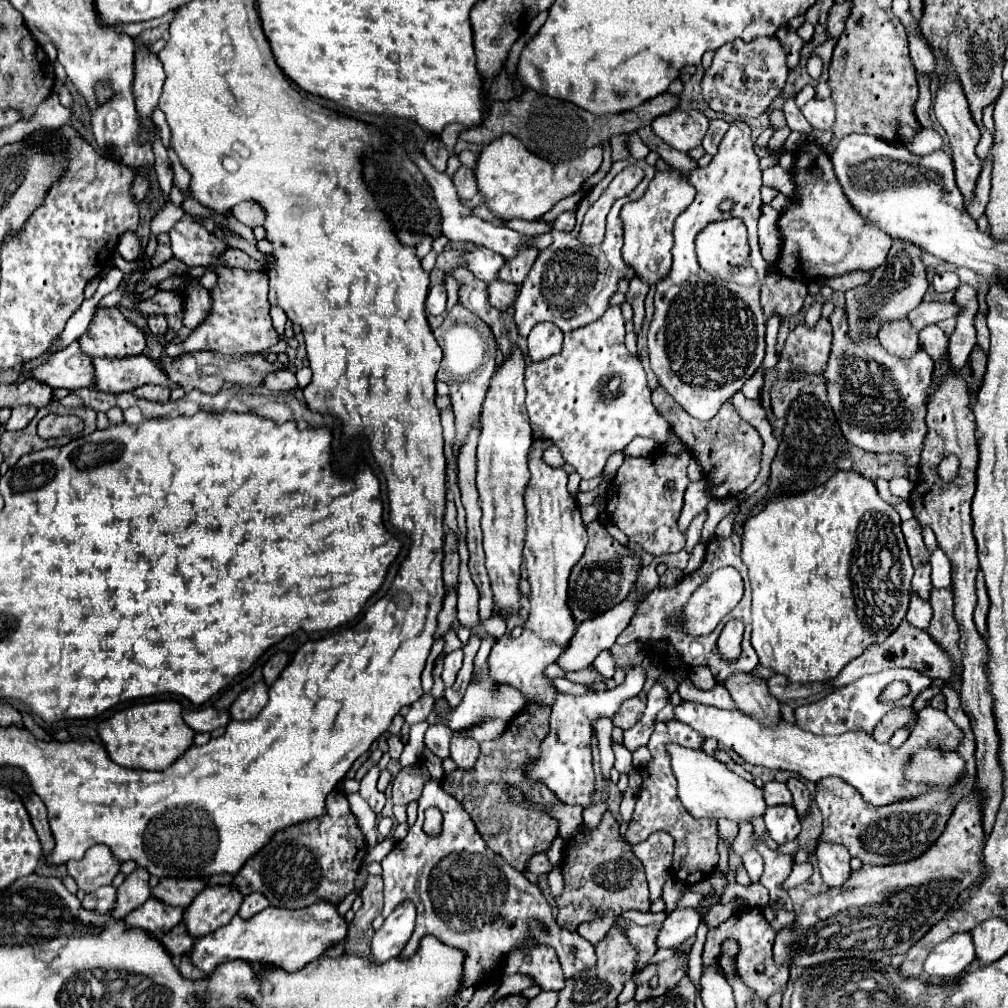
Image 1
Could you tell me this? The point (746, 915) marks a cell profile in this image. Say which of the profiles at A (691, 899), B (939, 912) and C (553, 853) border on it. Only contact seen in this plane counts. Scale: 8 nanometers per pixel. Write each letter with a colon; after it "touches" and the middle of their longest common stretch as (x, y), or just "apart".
A: apart
B: touches (773, 940)
C: apart

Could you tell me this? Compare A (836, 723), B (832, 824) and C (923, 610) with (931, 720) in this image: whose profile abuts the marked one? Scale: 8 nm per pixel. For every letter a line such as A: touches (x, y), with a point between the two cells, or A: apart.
A: touches (831, 734)
B: touches (868, 801)
C: apart

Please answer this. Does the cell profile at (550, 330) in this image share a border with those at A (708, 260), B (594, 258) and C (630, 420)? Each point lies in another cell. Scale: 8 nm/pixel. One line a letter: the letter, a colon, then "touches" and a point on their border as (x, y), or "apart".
A: apart
B: touches (544, 321)
C: touches (550, 355)

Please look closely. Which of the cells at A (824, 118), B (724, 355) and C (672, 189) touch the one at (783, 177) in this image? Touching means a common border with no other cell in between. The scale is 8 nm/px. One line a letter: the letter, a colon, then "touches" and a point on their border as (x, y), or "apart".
A: apart
B: touches (760, 178)
C: apart

